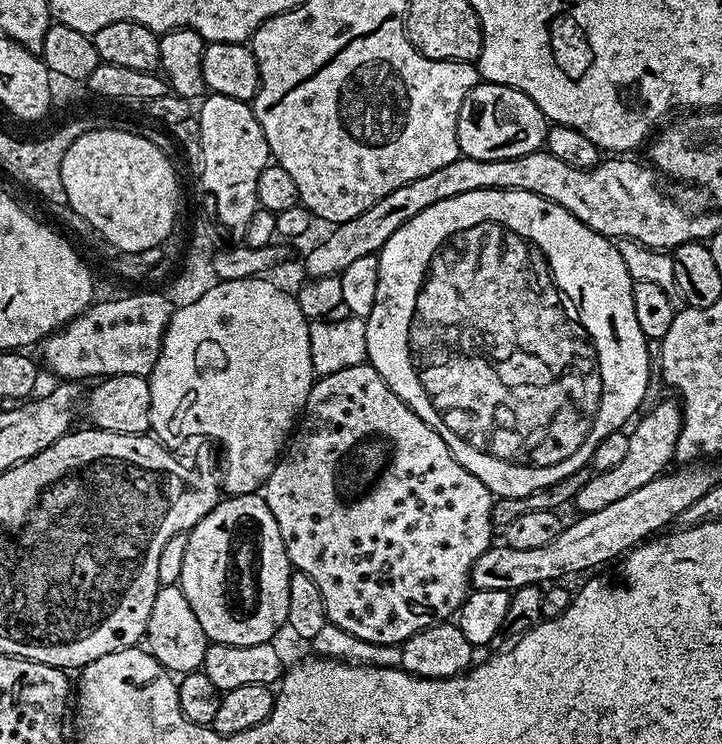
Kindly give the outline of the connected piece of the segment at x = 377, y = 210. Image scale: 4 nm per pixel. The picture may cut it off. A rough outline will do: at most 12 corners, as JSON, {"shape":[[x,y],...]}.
{"shape":[[459,156],[335,225],[309,277],[379,253],[434,202],[497,188],[529,192],[522,158]]}

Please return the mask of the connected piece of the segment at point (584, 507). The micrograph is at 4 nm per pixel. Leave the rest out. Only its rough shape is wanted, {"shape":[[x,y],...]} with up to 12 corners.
{"shape":[[660,400],[631,425],[624,457],[577,490],[581,513],[646,486],[673,463],[684,417]]}

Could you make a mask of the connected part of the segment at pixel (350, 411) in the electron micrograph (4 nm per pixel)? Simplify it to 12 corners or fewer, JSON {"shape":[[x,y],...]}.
{"shape":[[367,362],[264,483],[327,623],[448,622],[492,491]]}

